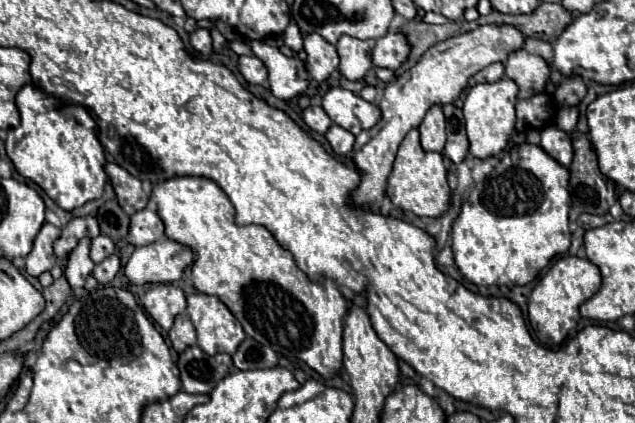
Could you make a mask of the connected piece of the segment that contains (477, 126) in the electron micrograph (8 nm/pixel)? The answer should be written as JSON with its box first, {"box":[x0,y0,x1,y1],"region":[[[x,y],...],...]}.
{"box":[463,76,517,158],"region":[[[503,76],[497,82],[483,82],[469,88],[463,102],[463,116],[467,138],[471,144],[469,150],[473,156],[489,158],[507,146],[509,136],[515,130],[515,102],[517,102],[517,84],[507,76]]]}

